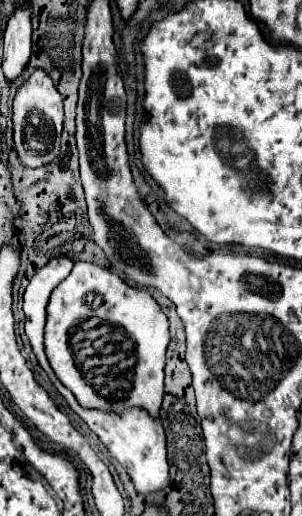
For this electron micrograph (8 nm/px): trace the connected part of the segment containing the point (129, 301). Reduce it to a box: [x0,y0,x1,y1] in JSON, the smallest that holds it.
[44,261,170,417]

